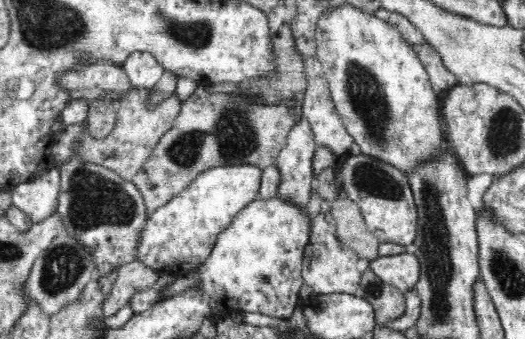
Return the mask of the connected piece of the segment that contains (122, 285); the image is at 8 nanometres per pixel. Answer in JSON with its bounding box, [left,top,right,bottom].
[102,260,158,318]

